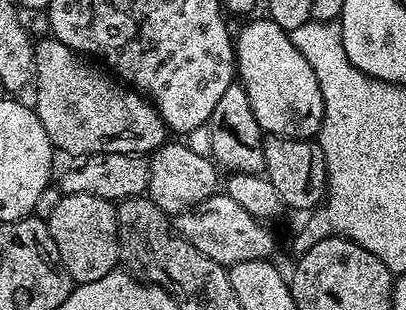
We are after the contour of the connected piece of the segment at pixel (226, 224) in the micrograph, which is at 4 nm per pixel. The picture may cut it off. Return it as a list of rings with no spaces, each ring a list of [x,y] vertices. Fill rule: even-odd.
[[[214,194],[199,202],[195,207],[188,208],[186,212],[180,212],[175,217],[175,232],[195,250],[207,254],[217,264],[238,264],[239,262],[255,262],[256,260],[268,260],[277,248],[277,240],[268,223],[255,219],[235,198],[224,194]]]

